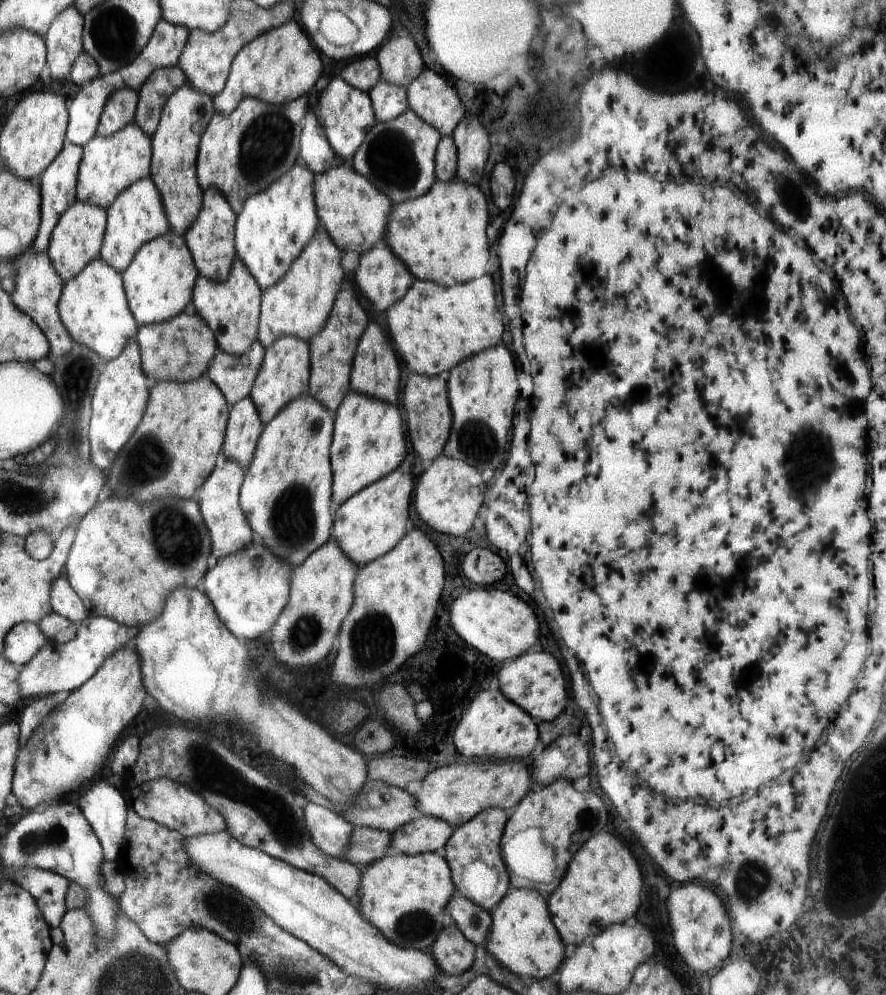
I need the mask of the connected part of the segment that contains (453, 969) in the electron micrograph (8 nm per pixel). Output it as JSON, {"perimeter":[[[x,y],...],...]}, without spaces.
{"perimeter":[[[453,923],[439,932],[430,953],[438,970],[452,976],[466,972],[474,964],[475,950],[475,944]]]}

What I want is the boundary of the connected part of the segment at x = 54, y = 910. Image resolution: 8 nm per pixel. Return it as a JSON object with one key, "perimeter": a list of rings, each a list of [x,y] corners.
{"perimeter":[[[20,868],[12,872],[12,880],[27,890],[39,904],[40,912],[52,927],[60,927],[68,912],[65,905],[66,890],[71,881],[58,873],[42,868]]]}

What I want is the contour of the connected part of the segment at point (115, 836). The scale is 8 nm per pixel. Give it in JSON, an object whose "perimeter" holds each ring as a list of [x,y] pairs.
{"perimeter":[[[101,777],[88,786],[88,789],[80,796],[78,802],[84,817],[95,830],[96,837],[102,842],[103,856],[107,862],[117,861],[120,844],[124,842],[124,832],[127,822],[127,802],[125,792],[118,787],[108,784],[106,777]]]}

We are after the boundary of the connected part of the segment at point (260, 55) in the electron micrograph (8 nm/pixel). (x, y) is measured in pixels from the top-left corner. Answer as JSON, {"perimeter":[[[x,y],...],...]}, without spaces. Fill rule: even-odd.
{"perimeter":[[[297,18],[268,32],[262,32],[255,40],[244,44],[234,56],[226,85],[222,92],[213,98],[216,112],[232,114],[236,106],[247,97],[280,106],[290,104],[303,95],[308,96],[324,68],[319,55]]]}

